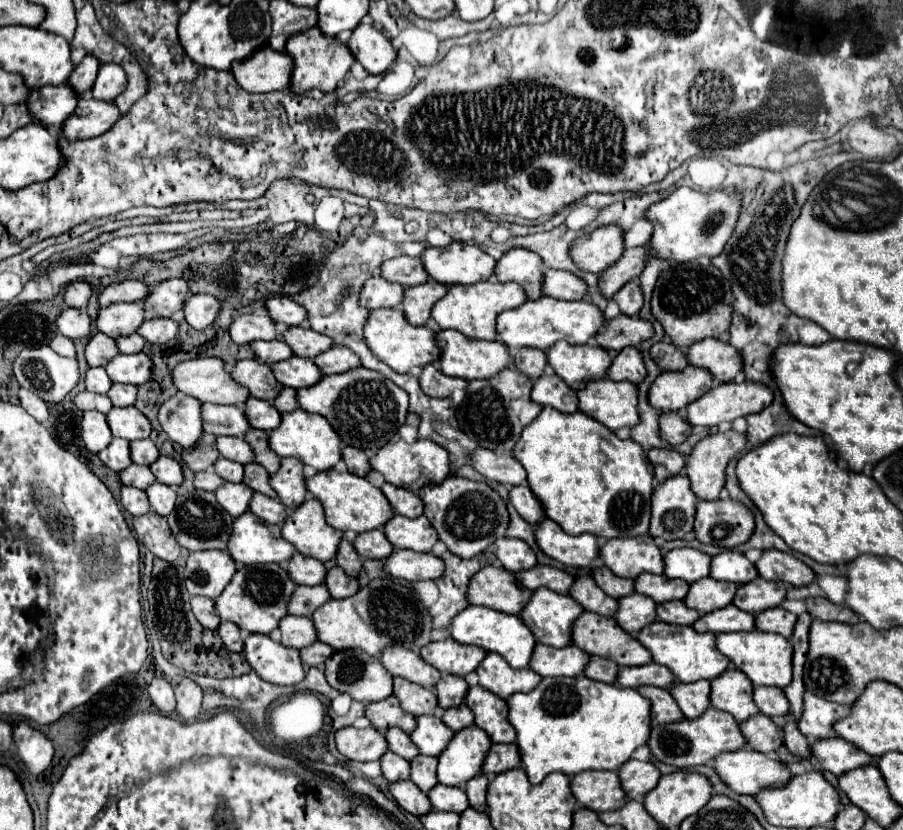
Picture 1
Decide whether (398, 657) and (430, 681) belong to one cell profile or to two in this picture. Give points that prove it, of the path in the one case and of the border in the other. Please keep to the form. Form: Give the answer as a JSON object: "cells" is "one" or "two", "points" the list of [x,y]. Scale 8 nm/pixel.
{"cells":"one","points":[[413,675]]}

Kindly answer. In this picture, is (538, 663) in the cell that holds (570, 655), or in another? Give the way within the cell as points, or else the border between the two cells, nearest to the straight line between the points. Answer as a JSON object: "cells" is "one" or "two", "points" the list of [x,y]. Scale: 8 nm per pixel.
{"cells":"one","points":[[559,656],[543,668]]}

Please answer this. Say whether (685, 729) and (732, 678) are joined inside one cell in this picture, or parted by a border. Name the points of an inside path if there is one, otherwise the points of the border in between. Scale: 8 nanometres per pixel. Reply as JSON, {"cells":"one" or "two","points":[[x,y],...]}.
{"cells":"two","points":[[711,705],[714,708],[717,708],[718,710],[729,712],[740,723]]}

